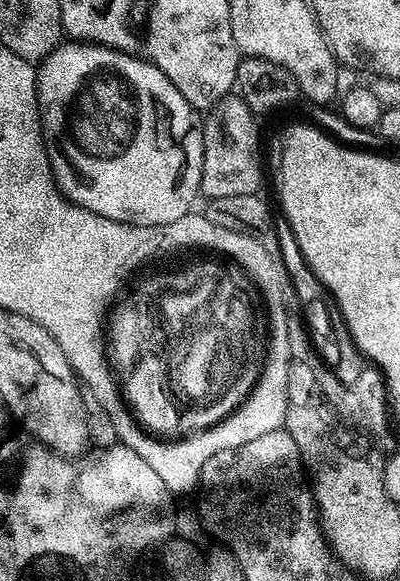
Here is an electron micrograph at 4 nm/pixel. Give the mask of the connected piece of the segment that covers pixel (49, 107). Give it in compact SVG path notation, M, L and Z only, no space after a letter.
M92 41L66 42L60 42L44 56L34 76L35 100L39 103L39 129L43 132L43 148L47 151L47 161L51 166L55 186L76 207L84 207L106 219L132 223L138 227L160 227L188 214L192 210L191 202L194 201L195 195L200 194L199 186L203 176L203 125L200 112L192 107L189 101L185 101L177 85L173 85L169 77L165 77L165 73L147 59Z

